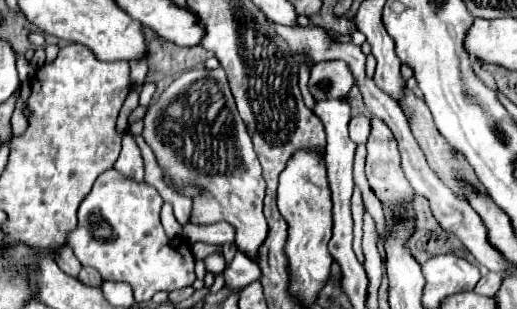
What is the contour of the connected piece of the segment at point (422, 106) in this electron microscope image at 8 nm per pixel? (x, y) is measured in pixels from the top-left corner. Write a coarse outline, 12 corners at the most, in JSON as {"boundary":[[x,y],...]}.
{"boundary":[[405,90],[403,110],[433,170],[459,198],[459,180],[479,186],[471,166],[447,146],[427,104]]}

